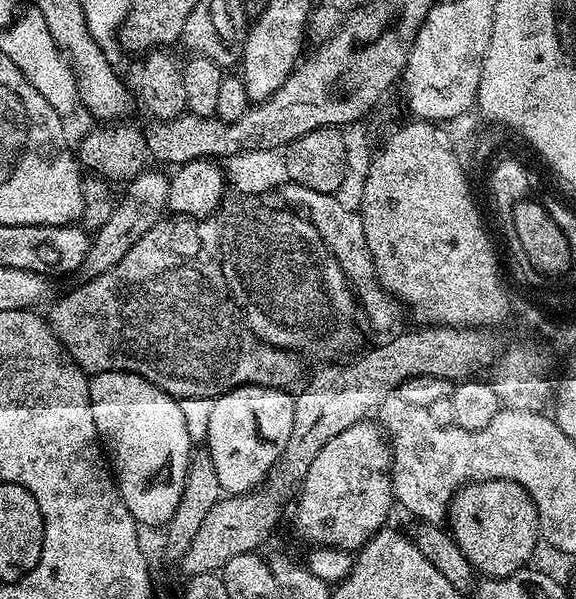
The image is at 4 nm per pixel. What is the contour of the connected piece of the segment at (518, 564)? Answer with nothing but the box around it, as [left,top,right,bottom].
[447,481,539,577]

